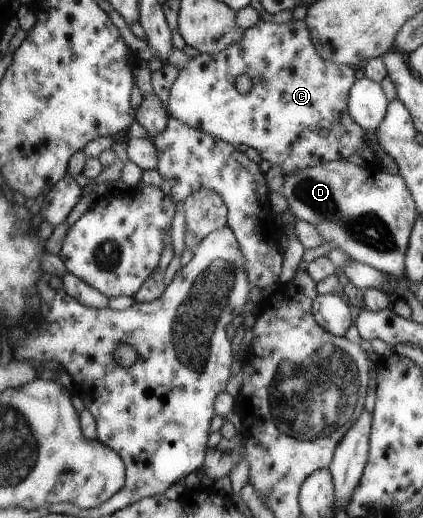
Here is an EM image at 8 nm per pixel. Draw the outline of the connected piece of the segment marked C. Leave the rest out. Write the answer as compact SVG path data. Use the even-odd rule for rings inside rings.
M292 19L283 24L258 20L244 31L241 41L229 45L222 52L213 55L191 52L190 58L178 72L169 89L165 106L168 116L190 129L207 133L234 147L241 144L255 149L261 160L269 162L270 167L281 167L283 177L297 169L313 167L323 161L345 160L361 147L377 143L374 133L365 133L347 113L348 91L353 85L353 68L323 59L314 49L303 20ZM237 75L247 75L253 83L245 95L241 95L233 85Z

